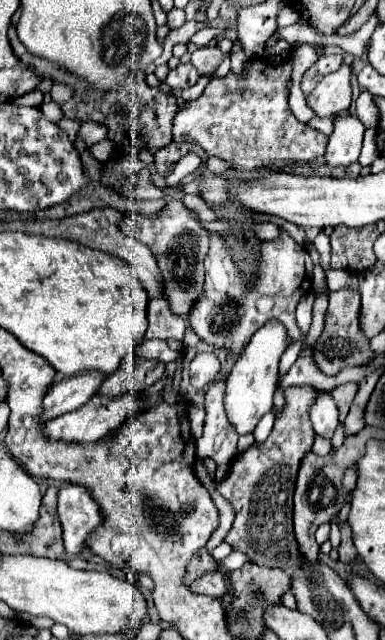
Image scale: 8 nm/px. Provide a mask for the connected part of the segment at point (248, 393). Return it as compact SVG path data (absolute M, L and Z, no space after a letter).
M270 319L268 323L264 323L264 327L260 327L250 343L246 345L246 349L242 351L240 359L234 363L228 383L226 383L226 395L224 395L224 407L228 413L230 423L236 427L238 435L246 435L250 431L254 431L258 419L268 413L274 407L274 391L278 387L278 363L282 353L292 345L294 341L290 339L286 327L276 321Z

